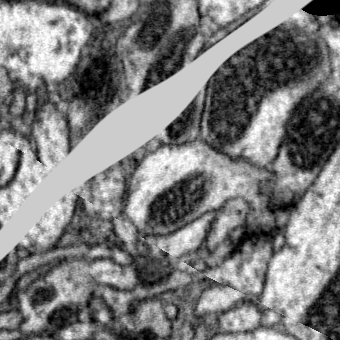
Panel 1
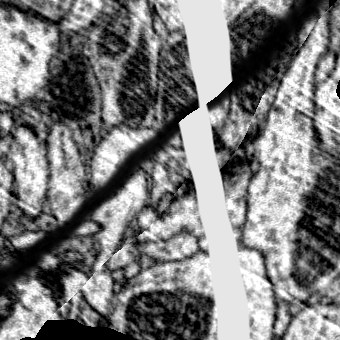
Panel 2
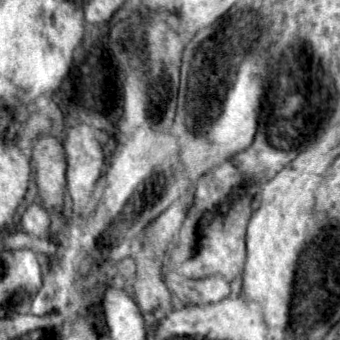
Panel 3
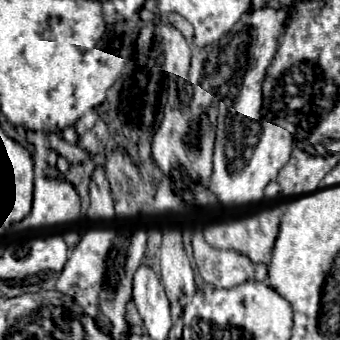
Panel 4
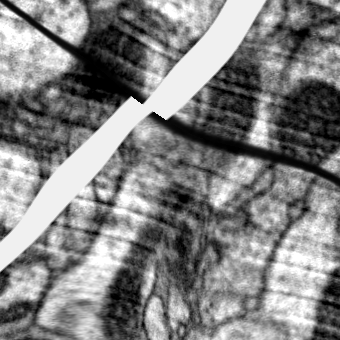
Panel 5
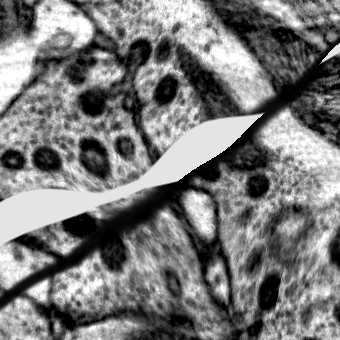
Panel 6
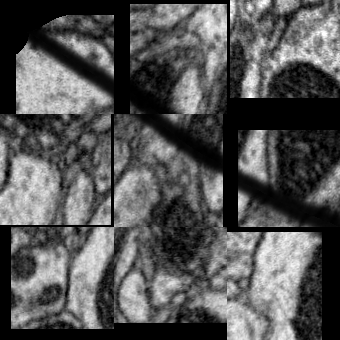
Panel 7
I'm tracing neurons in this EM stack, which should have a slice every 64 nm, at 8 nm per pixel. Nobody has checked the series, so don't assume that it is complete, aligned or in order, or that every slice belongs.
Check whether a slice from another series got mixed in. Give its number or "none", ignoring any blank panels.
6

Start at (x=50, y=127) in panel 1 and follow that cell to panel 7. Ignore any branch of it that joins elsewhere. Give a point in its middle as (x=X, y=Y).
(x=77, y=209)

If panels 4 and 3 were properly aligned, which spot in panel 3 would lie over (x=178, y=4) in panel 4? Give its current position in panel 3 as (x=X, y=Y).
(x=161, y=0)

